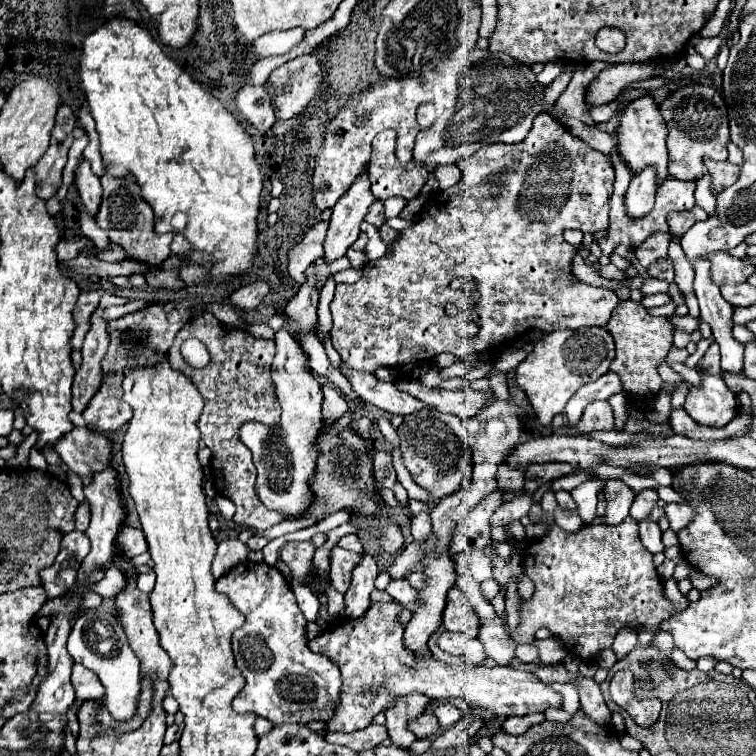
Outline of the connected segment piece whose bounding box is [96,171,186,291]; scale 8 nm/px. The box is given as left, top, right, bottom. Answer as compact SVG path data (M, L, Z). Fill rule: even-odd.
M108 171L102 177L102 187L104 187L104 197L102 197L100 211L96 215L98 227L102 227L110 235L110 239L126 251L128 259L142 261L148 265L148 271L144 273L148 287L162 287L162 289L170 289L170 291L184 289L186 285L184 285L184 281L178 279L176 269L160 267L170 257L172 233L166 233L166 235L154 233L154 213L148 207L148 203L144 203L144 199L140 197L140 187L132 179L116 179Z

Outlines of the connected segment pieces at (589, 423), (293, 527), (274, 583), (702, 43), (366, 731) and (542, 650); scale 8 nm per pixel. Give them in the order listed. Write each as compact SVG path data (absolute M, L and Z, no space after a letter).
M592 401L580 419L576 427L572 427L580 433L592 433L592 431L612 431L614 429L614 413L608 401Z
M316 517L287 519L277 525L274 525L270 529L267 529L266 531L261 532L261 534L254 532L254 535L262 535L270 541L284 534L288 534L303 528L307 528L311 525L314 525L314 523L318 523L318 521L320 521L320 519L316 519Z
M244 561L230 569L226 575L222 575L216 581L216 591L224 593L230 603L246 617L244 625L234 631L232 635L232 649L236 657L236 667L240 669L242 677L246 679L244 689L234 699L234 711L236 713L254 713L258 717L264 717L276 725L280 723L298 723L306 725L310 721L328 721L340 703L340 671L338 667L324 655L312 653L308 649L306 639L306 619L298 609L296 597L286 583L284 575L266 563L252 563Z
M717 36L713 38L701 38L697 45L696 51L703 56L705 60L710 60L716 56L722 45L723 38Z
M368 725L356 733L328 733L328 743L346 745L356 753L364 749L374 749L384 739L388 739L384 725Z
M550 637L544 640L534 639L532 645L538 649L538 659L544 664L557 663L562 661L566 655L567 651L560 639L557 637Z

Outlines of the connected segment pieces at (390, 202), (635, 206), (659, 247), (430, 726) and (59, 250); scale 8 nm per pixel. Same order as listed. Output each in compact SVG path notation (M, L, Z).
M393 197L384 201L387 203L386 220L397 217L406 205L406 200L401 197Z
M646 167L640 175L636 175L630 181L630 187L626 191L626 213L630 219L640 219L648 215L654 207L654 195L656 195L656 171L654 167Z
M654 233L640 247L636 247L636 259L642 267L648 267L652 261L666 257L668 245L672 241L670 233Z
M424 711L420 717L414 717L410 723L408 723L408 729L418 737L430 737L430 735L436 735L440 731L440 725L438 725L438 719L434 713L430 711Z
M83 238L78 241L61 239L55 248L58 261L64 262L75 258L87 246L87 243L88 238Z

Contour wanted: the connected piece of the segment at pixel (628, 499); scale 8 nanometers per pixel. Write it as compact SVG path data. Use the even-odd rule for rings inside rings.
M608 479L606 487L604 487L604 497L606 497L604 523L616 525L628 517L628 511L630 511L630 505L632 505L636 493L624 481Z

